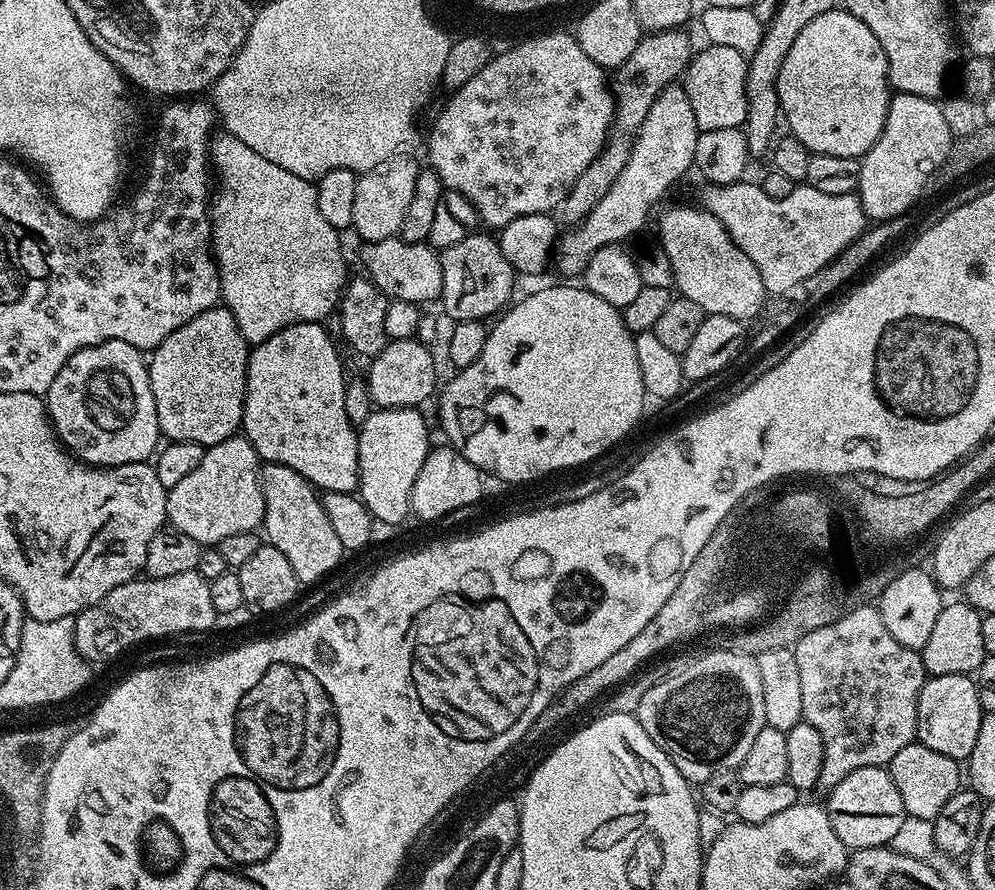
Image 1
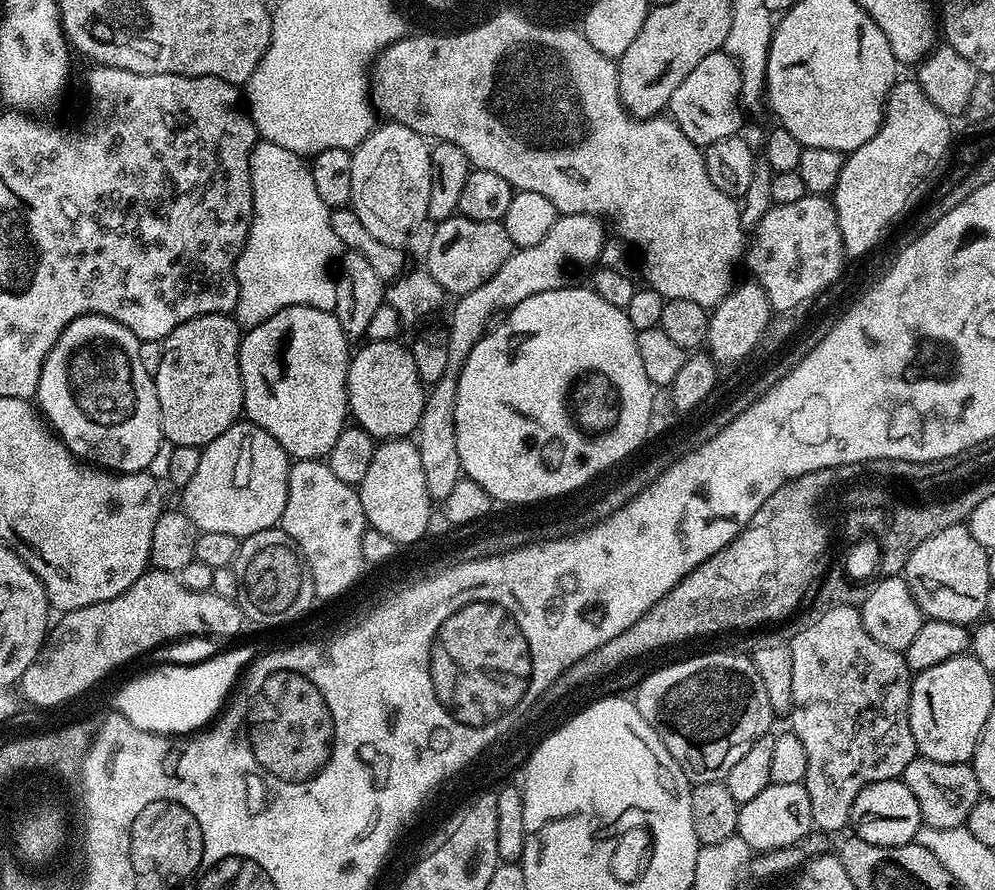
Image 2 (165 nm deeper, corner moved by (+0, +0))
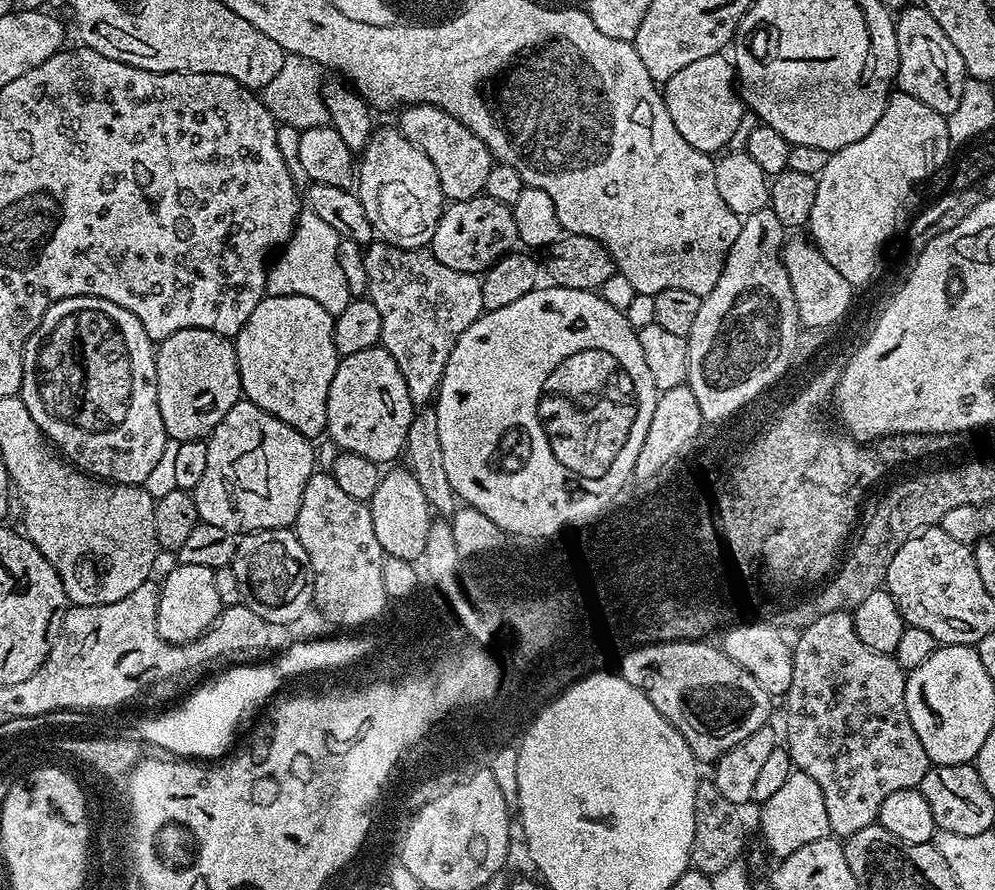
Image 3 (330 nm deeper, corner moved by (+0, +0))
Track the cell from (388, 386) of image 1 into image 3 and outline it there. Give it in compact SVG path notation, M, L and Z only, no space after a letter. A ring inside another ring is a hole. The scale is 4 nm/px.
M377 346L341 359L326 402L326 436L337 444L340 452L353 452L376 465L386 465L387 460L405 451L413 415L406 379L385 348Z

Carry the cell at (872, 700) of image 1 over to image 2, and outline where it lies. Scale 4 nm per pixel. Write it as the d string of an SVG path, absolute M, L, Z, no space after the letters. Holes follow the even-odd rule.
M850 605L827 610L814 626L794 634L788 649L794 689L790 730L798 734L806 749L803 786L806 794L810 794L812 826L817 833L840 832L849 827L854 800L866 786L903 777L906 766L918 755L908 717L914 676L901 653L882 646L882 642L874 642L866 634L859 607Z

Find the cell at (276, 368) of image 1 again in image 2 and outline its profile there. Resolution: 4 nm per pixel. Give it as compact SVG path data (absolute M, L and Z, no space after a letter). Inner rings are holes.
M290 306L286 310L278 310L278 314L247 329L240 337L243 415L269 432L292 460L324 460L342 434L350 416L349 359L350 341L342 326L338 326L335 311L327 312L310 306Z

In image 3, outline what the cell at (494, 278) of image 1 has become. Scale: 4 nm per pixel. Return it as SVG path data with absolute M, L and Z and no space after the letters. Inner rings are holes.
M481 194L469 200L457 200L445 207L434 230L430 251L439 262L454 270L484 274L517 244L518 226L514 226L511 207Z

